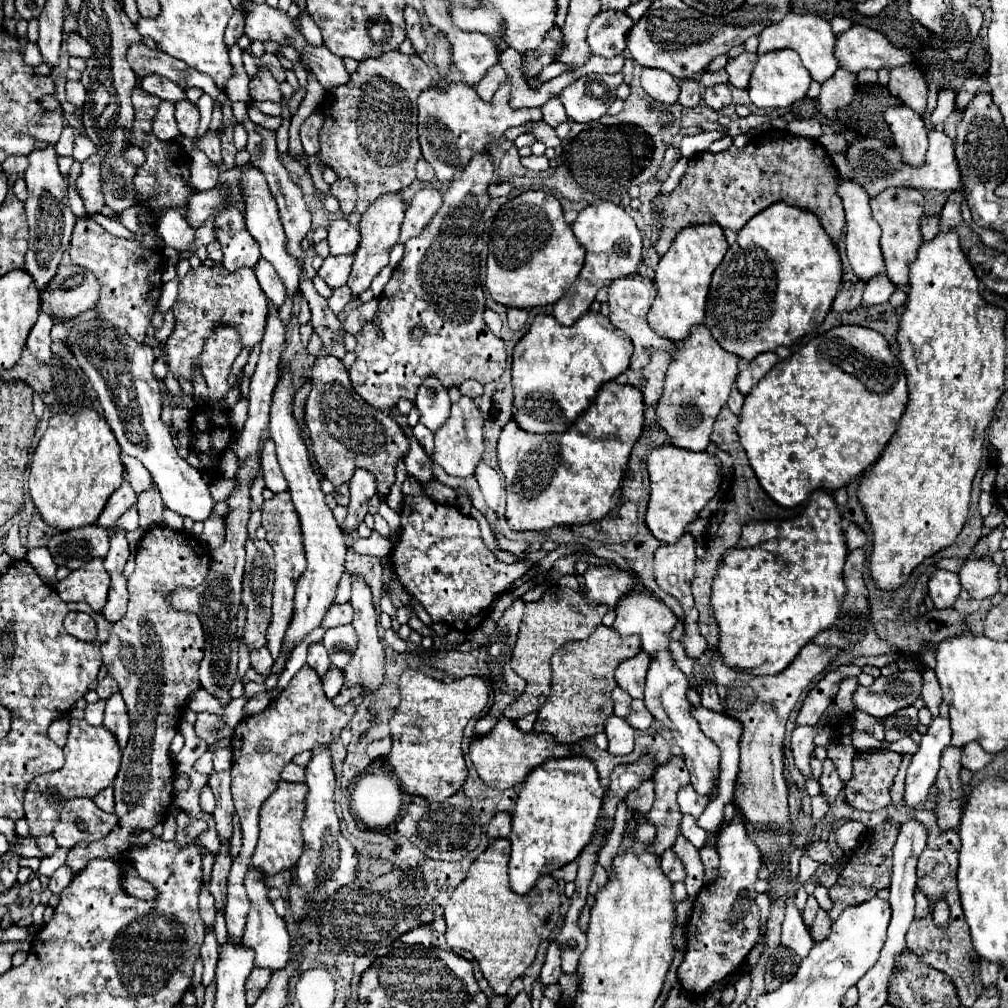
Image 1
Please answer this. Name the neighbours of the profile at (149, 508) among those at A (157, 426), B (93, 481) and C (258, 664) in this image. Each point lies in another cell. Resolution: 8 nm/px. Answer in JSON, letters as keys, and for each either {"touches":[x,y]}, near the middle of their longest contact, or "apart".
{"A":{"touches":[159,494]},"B":"apart","C":"apart"}

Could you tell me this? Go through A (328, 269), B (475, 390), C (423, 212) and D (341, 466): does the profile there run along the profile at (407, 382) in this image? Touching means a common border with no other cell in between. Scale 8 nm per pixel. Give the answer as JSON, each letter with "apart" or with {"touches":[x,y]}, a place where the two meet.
{"A":"apart","B":{"touches":[471,379]},"C":{"touches":[428,222]},"D":{"touches":[361,397]}}

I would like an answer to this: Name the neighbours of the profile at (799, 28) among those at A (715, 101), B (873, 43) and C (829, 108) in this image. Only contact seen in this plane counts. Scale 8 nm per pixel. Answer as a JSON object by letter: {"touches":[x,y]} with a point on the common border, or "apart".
{"A":"apart","B":{"touches":[834,53]},"C":{"touches":[830,77]}}

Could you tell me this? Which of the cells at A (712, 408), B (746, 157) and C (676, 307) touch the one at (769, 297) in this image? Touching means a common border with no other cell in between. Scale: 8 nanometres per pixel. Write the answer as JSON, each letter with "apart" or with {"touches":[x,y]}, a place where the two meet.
{"A":{"touches":[719,343]},"B":{"touches":[794,207]},"C":{"touches":[710,283]}}

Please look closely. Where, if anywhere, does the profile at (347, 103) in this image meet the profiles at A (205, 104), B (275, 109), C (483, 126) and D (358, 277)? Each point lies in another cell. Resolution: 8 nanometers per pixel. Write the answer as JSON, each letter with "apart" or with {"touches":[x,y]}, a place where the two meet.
{"A":"apart","B":"apart","C":{"touches":[417,119]},"D":{"touches":[378,196]}}

